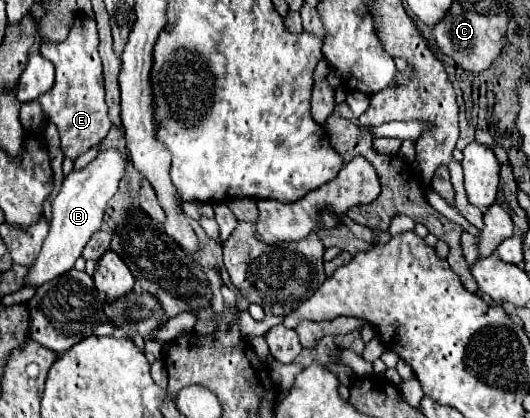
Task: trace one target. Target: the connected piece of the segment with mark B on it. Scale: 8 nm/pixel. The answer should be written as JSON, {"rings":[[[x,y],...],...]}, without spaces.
{"rings":[[[105,150],[83,170],[73,170],[69,176],[65,176],[63,186],[61,186],[57,198],[53,200],[53,216],[49,222],[49,236],[43,242],[39,258],[35,260],[35,264],[29,270],[27,284],[41,286],[73,268],[73,264],[81,256],[85,244],[101,226],[107,200],[111,200],[111,196],[117,192],[119,180],[125,172],[125,164],[127,164],[127,154],[123,154],[119,150]]]}

